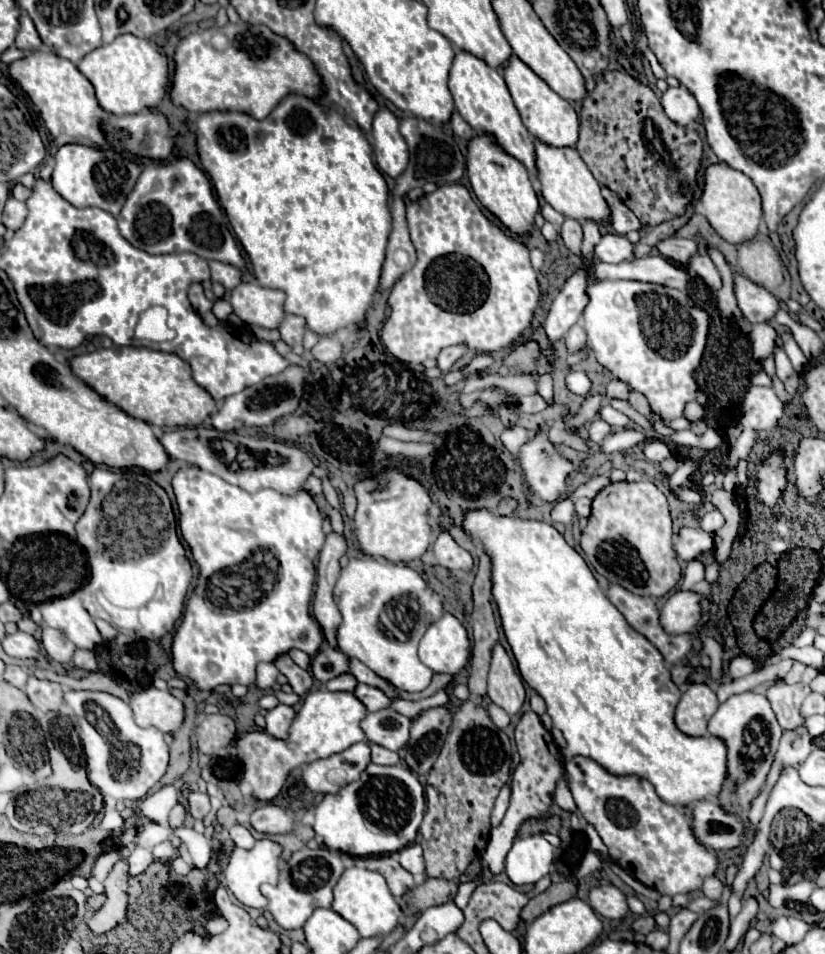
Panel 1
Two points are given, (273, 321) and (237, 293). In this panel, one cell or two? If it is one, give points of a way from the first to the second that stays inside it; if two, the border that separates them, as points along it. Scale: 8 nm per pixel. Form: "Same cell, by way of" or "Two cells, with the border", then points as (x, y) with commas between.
Same cell, by way of (269, 321), (246, 312)

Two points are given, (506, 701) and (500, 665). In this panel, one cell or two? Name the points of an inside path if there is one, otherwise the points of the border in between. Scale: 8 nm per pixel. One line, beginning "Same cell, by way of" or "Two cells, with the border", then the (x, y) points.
Same cell, by way of (502, 683)

